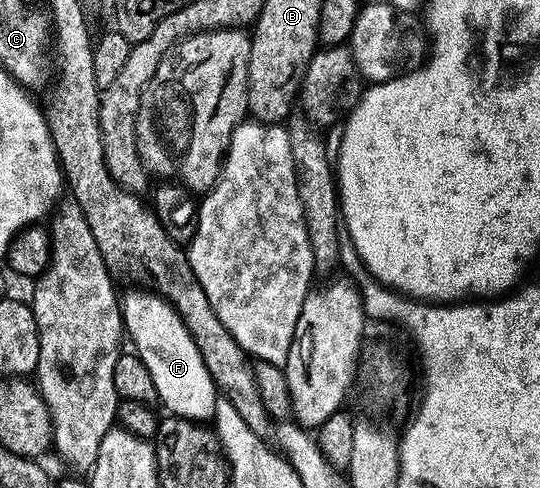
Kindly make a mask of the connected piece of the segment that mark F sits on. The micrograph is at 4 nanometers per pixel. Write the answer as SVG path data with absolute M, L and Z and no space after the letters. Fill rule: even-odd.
M135 287L132 293L122 294L121 312L123 314L123 327L126 336L133 344L134 352L139 354L141 363L149 367L149 375L153 375L153 387L157 387L159 396L158 404L167 408L168 414L177 417L188 417L191 421L207 423L215 416L215 403L217 400L217 390L205 363L201 359L201 351L197 347L195 340L191 338L191 333L185 327L185 323L180 319L178 311L158 292L148 291L143 287Z

